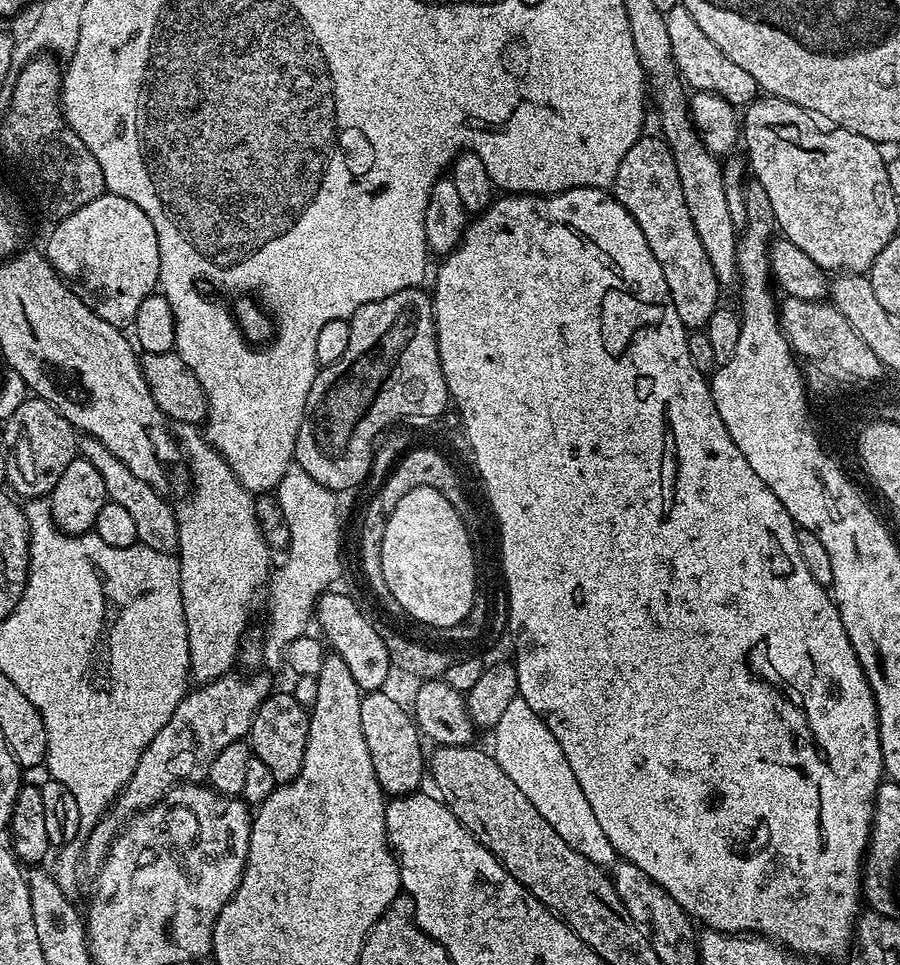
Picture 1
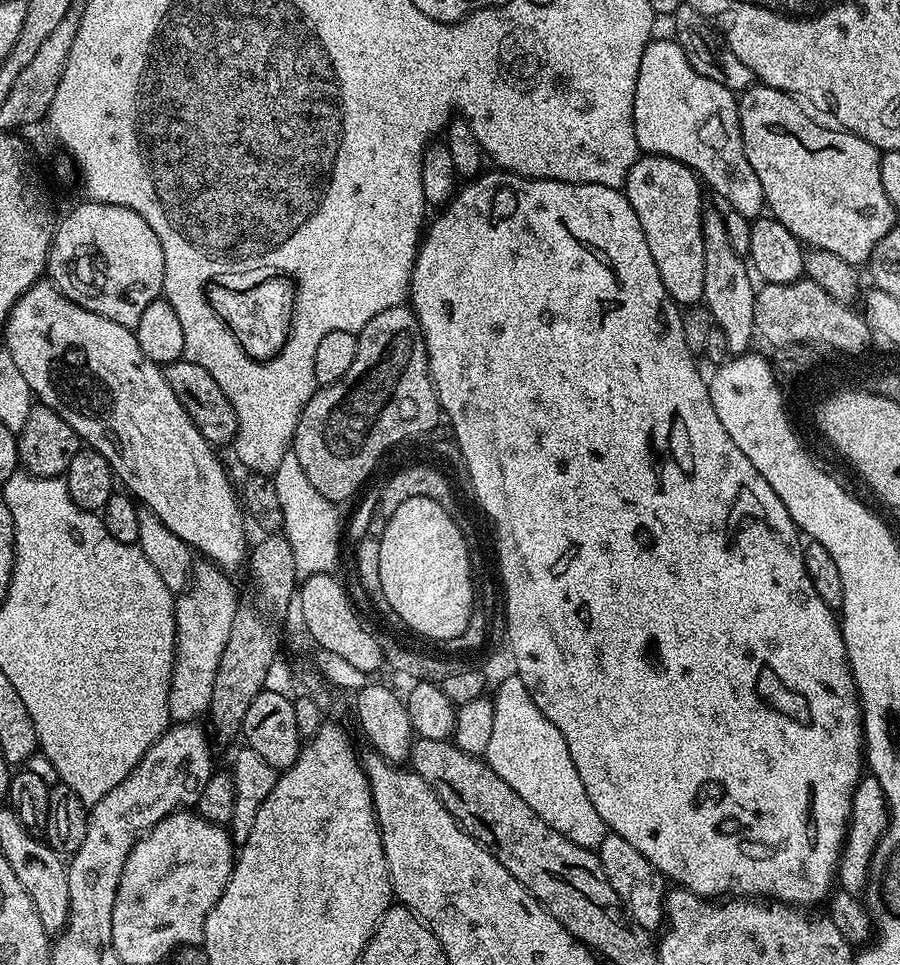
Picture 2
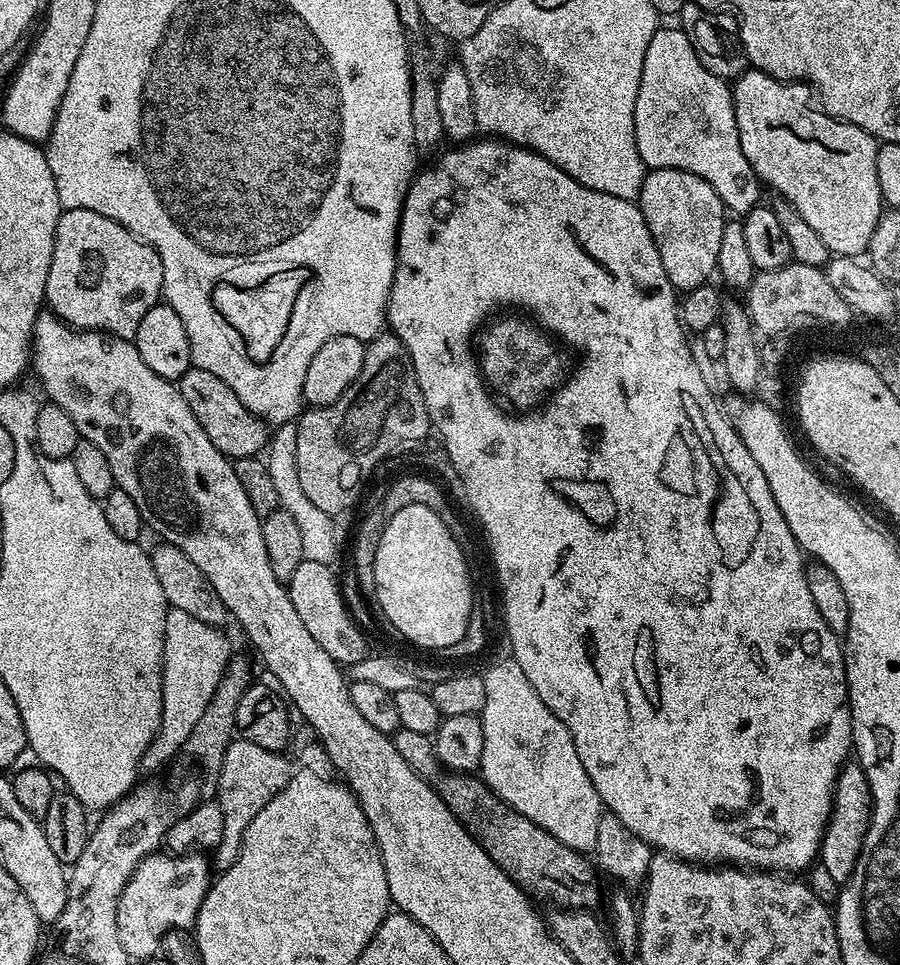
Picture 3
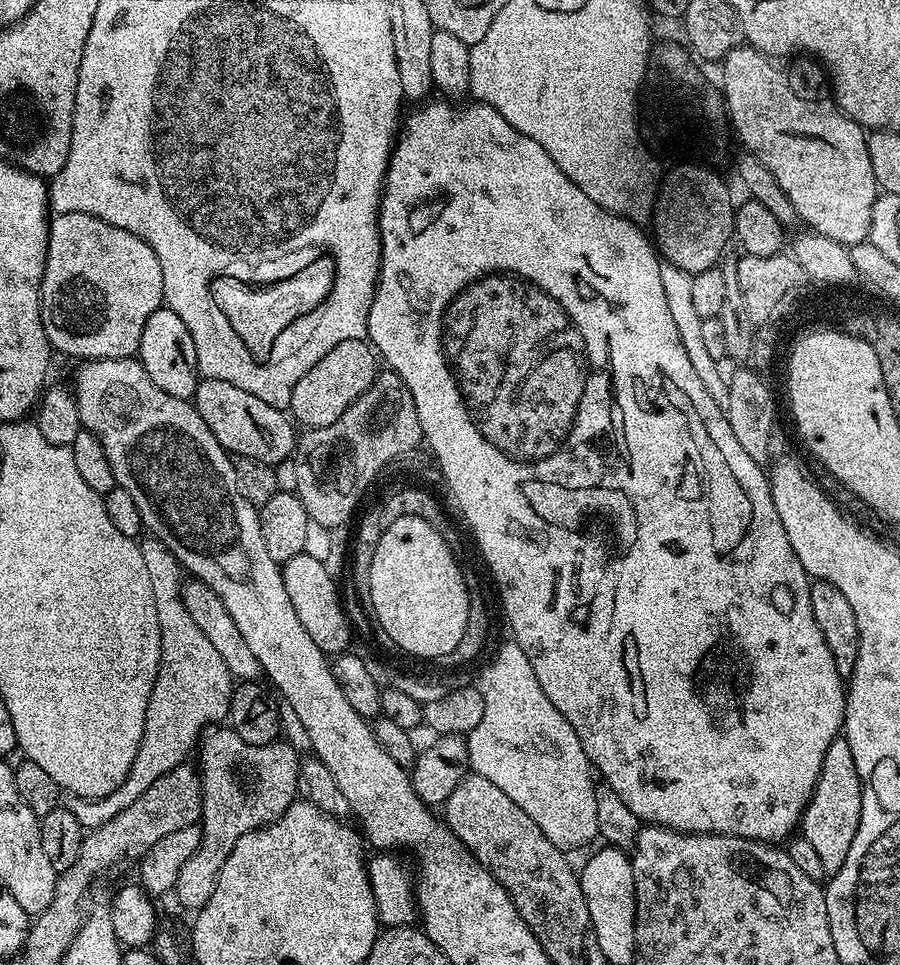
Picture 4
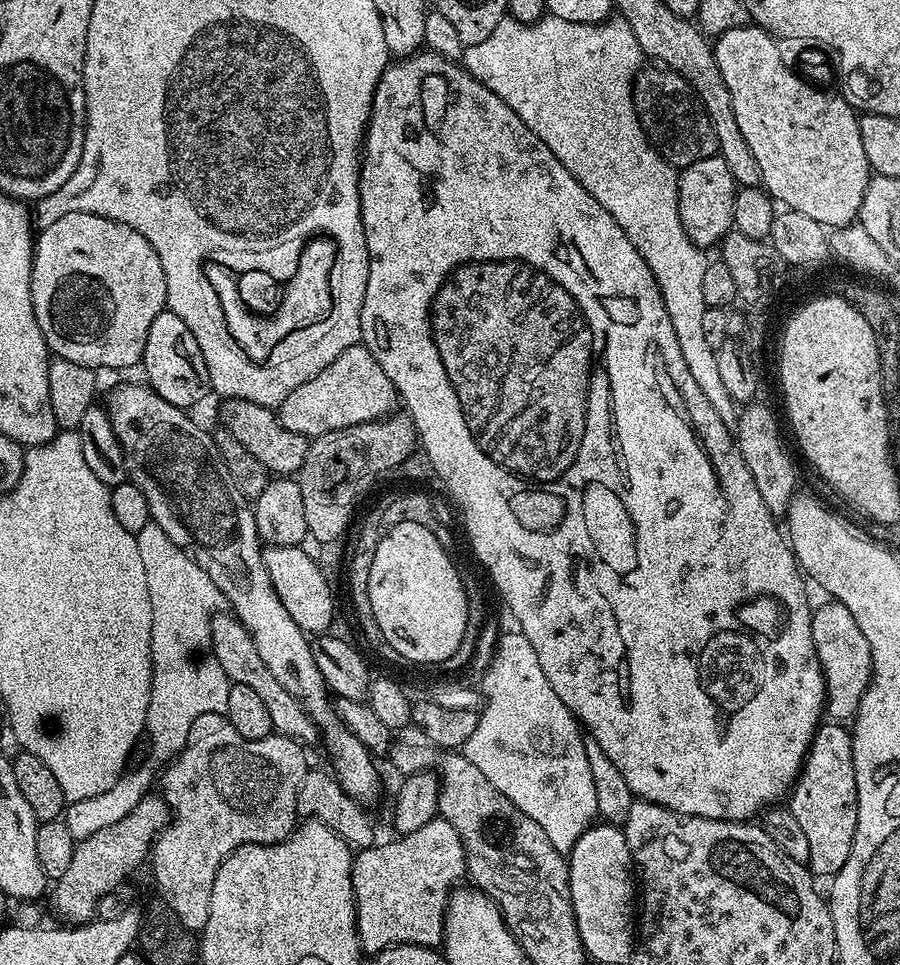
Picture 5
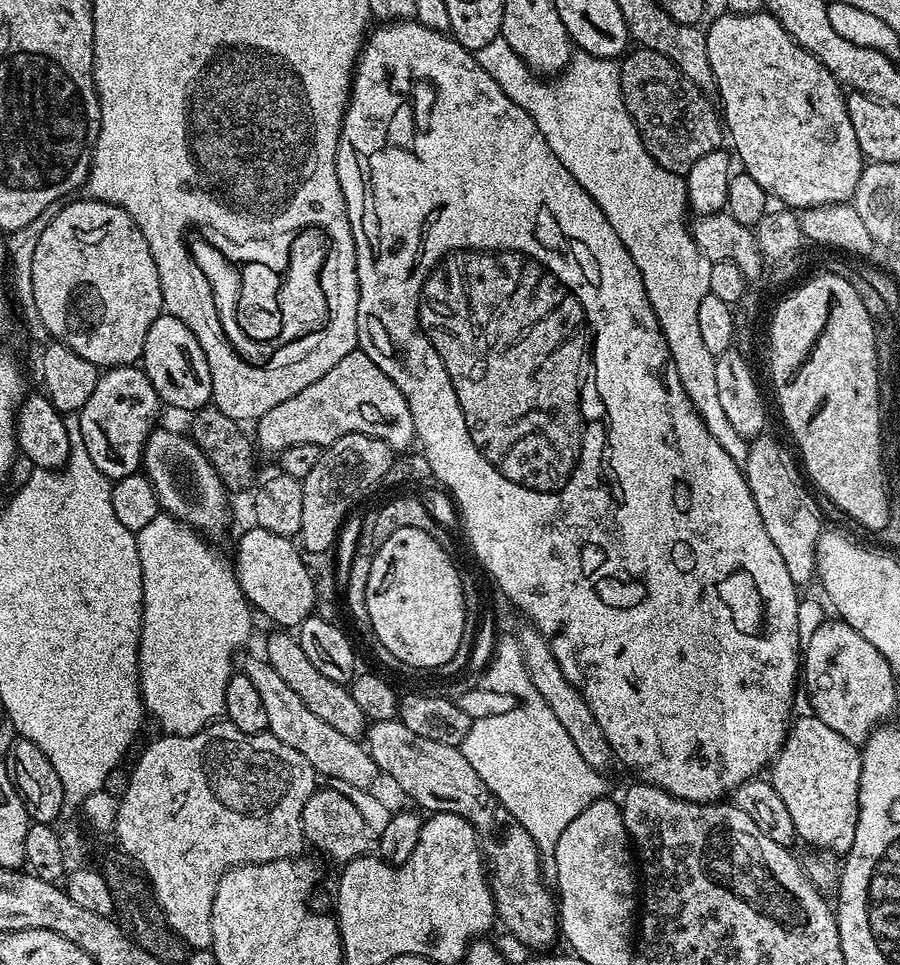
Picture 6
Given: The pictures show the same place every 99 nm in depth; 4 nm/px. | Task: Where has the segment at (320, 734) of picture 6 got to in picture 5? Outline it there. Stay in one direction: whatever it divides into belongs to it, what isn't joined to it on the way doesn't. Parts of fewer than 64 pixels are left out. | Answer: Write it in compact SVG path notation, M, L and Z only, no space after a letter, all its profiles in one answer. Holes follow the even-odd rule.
M231 614L213 615L210 622L210 638L214 658L218 658L218 666L222 666L228 681L232 684L250 686L250 690L255 690L262 697L262 703L270 714L273 733L288 736L304 746L309 746L308 744L314 743L315 740L317 743L316 723L304 713L302 705L282 686L282 682L278 682L278 678L274 678L274 674L270 674L266 662L262 662L262 658L258 654L258 648L254 646L254 638L250 638L244 624Z

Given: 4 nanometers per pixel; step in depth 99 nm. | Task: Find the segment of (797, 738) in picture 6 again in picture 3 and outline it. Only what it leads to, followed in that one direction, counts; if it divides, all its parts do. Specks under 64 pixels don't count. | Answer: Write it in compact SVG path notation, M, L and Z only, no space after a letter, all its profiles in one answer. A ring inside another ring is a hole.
M859 762L845 763L836 773L836 789L830 797L830 815L820 837L818 863L826 866L827 871L838 885L843 886L850 878L858 862L858 854L864 845L868 823L872 821L872 795L866 774Z

